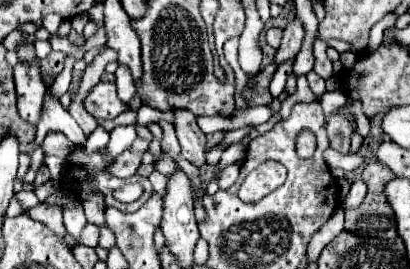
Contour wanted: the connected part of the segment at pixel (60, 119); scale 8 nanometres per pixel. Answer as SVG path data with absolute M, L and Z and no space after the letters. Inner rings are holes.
M48 90L44 104L42 104L42 118L38 120L38 132L36 132L36 138L32 144L42 144L42 140L50 132L62 132L70 142L74 142L78 146L84 146L84 142L86 142L82 128L74 122L74 118L60 104L60 100L56 96L52 96Z

